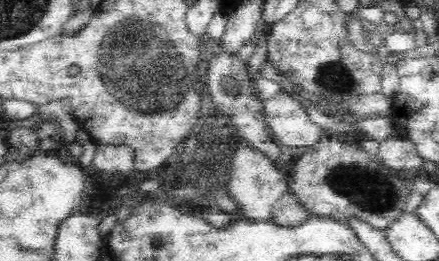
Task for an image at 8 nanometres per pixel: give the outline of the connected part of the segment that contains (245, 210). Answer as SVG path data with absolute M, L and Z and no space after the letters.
M248 145L234 146L234 155L229 165L229 182L227 193L231 202L235 202L238 208L238 217L251 223L271 221L274 204L279 197L289 190L289 178L271 161L256 152Z

